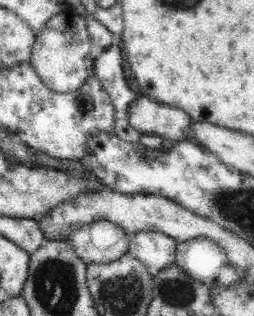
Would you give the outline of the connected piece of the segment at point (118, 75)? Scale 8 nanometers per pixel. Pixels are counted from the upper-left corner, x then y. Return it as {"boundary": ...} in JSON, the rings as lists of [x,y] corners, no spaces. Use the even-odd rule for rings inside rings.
{"boundary":[[[118,41],[107,49],[97,51],[95,72],[115,107],[115,133],[121,139],[138,143],[142,133],[131,125],[129,110],[140,95],[131,90],[125,79],[126,69],[123,67],[123,59],[125,60],[125,51],[123,45]]]}

